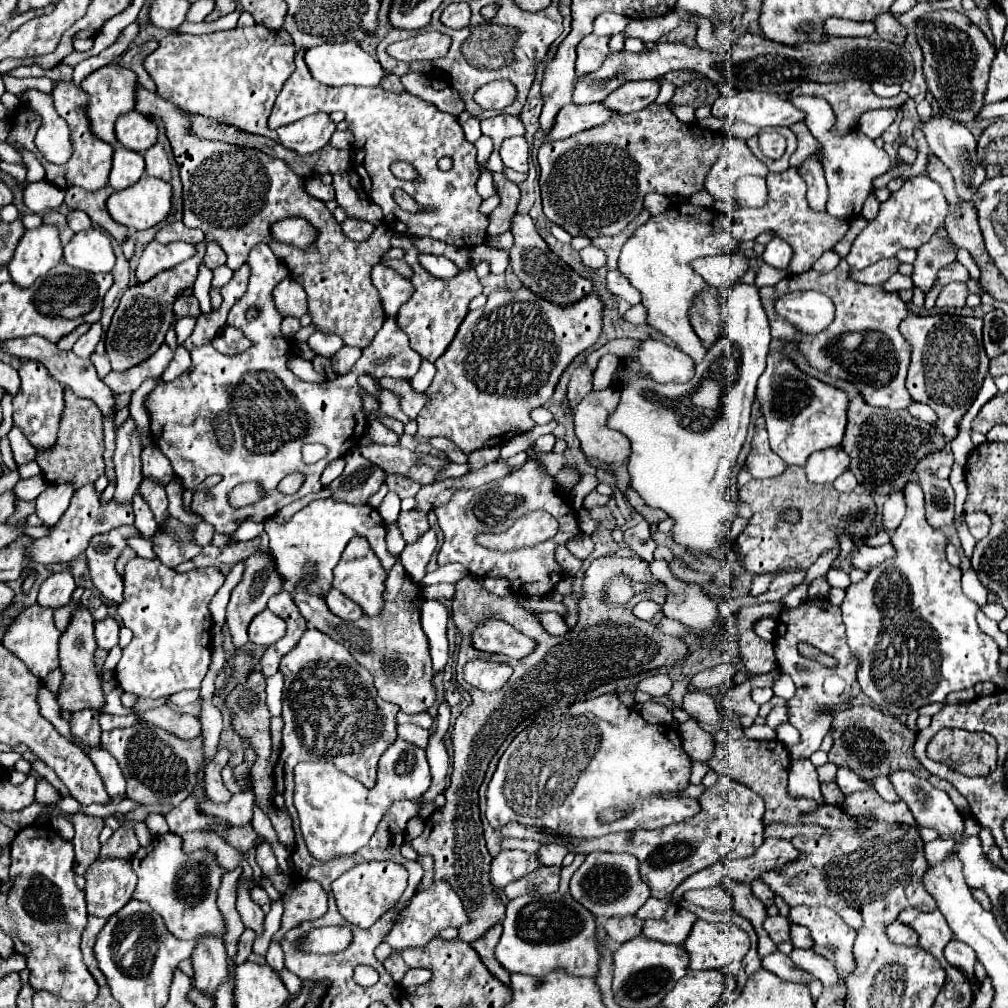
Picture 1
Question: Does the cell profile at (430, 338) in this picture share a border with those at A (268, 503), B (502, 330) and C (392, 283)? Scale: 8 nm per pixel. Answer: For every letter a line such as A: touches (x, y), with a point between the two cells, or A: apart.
A: touches (408, 339)
B: touches (453, 337)
C: touches (407, 299)

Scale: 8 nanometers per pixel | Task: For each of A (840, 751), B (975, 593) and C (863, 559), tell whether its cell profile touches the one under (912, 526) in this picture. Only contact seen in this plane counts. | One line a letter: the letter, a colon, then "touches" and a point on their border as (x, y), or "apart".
A: touches (885, 711)
B: touches (966, 594)
C: touches (887, 559)

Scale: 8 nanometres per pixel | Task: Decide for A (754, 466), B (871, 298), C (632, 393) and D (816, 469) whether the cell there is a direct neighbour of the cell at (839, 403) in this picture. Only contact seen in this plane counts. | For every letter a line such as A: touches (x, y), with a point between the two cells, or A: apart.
A: touches (769, 443)
B: touches (780, 338)
C: touches (764, 368)
D: touches (818, 450)

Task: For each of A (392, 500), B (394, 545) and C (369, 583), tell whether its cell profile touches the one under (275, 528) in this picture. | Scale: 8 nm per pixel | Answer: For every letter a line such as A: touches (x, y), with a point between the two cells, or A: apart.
A: touches (381, 516)
B: touches (386, 543)
C: touches (346, 546)

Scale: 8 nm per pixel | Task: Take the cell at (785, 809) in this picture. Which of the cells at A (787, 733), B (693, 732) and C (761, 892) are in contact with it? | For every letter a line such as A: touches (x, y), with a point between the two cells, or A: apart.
A: touches (783, 743)
B: touches (713, 753)
C: apart

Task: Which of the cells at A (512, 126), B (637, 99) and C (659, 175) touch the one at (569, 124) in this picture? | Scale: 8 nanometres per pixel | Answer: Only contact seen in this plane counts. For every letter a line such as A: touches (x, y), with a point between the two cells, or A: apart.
A: apart
B: touches (608, 108)
C: touches (581, 131)

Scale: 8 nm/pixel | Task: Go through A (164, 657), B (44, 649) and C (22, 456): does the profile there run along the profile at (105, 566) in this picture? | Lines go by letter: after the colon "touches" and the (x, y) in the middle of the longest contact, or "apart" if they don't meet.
A: touches (123, 593)
B: apart
C: apart

